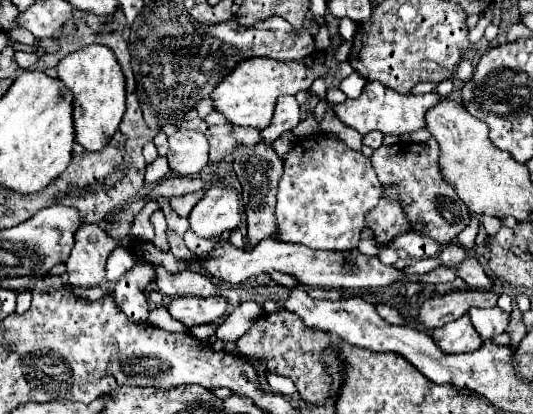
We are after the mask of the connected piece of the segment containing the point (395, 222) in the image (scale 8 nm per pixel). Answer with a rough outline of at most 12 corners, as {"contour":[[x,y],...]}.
{"contour":[[386,200],[366,214],[378,246],[414,230],[402,202]]}

